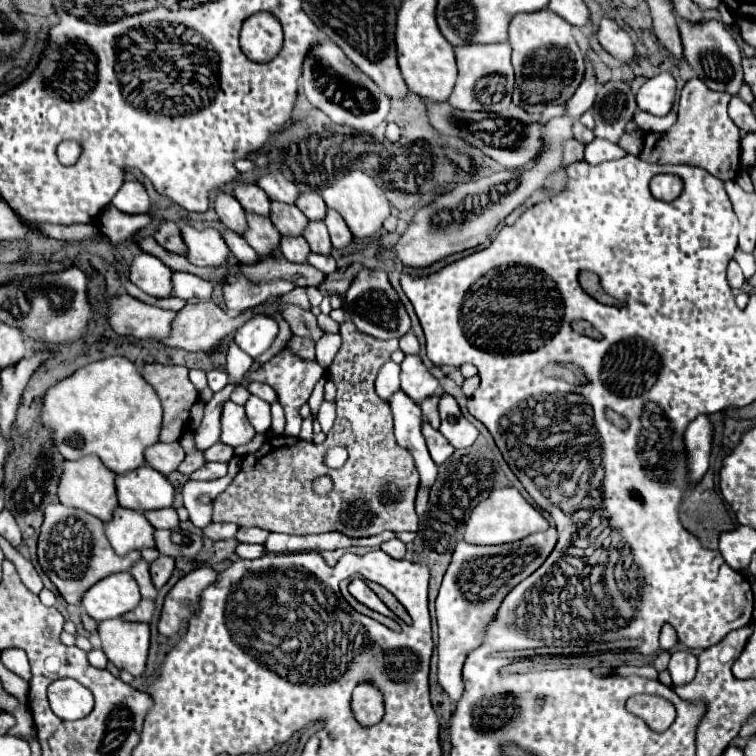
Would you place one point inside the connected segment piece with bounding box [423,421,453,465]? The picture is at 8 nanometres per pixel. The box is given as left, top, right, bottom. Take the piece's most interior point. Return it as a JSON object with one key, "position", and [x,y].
{"position":[439,447]}

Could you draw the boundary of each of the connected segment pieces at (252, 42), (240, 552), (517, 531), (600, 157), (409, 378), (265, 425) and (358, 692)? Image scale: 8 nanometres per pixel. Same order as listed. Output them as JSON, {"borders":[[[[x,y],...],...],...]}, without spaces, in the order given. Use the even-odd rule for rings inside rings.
{"borders":[[[[269,13],[249,17],[241,29],[241,49],[251,61],[269,61],[283,45],[283,29]]],[[[239,543],[237,549],[235,549],[235,555],[239,559],[257,559],[261,555],[265,555],[265,547],[263,545],[245,545],[245,543]]],[[[503,487],[503,489],[493,489],[491,495],[473,509],[473,513],[467,519],[465,541],[473,545],[501,545],[519,541],[537,531],[545,531],[547,527],[549,521],[543,517],[543,513],[535,509],[515,487]]],[[[595,137],[591,143],[585,145],[585,161],[591,163],[591,165],[603,163],[603,161],[609,161],[609,159],[621,159],[621,157],[625,157],[625,151],[619,145],[607,141],[607,139]]],[[[405,355],[401,363],[401,389],[413,397],[413,401],[421,401],[431,397],[439,387],[437,379],[427,371],[419,355]]],[[[251,395],[243,407],[245,407],[249,423],[253,425],[253,429],[257,433],[269,431],[269,427],[271,427],[271,411],[269,411],[269,403],[267,401]]],[[[369,681],[359,683],[353,691],[353,709],[355,709],[355,717],[361,725],[375,725],[383,717],[381,691]]]]}

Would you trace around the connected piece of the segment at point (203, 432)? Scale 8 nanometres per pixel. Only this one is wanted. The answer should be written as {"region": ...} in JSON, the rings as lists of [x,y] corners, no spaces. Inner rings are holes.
{"region":[[[229,383],[225,389],[221,389],[219,393],[215,393],[211,397],[211,401],[205,405],[205,415],[203,415],[203,421],[201,425],[195,429],[195,449],[199,451],[205,451],[207,447],[211,447],[213,443],[219,441],[219,413],[223,409],[223,401],[229,399],[233,391],[233,385]]]}

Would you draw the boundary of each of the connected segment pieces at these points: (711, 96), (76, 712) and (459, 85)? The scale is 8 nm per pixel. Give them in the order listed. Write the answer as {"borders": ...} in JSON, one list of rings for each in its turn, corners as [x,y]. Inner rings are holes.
{"borders":[[[[701,79],[687,81],[681,91],[677,111],[677,123],[663,135],[647,135],[641,151],[641,159],[649,163],[673,163],[673,165],[697,165],[721,181],[735,179],[739,173],[739,127],[729,119],[727,105],[731,95],[715,93],[707,89]]],[[[57,679],[52,682],[47,689],[47,699],[51,703],[51,709],[63,719],[83,719],[94,706],[92,693],[75,679]],[[57,697],[61,697],[61,703],[71,705],[59,705]]],[[[463,43],[455,47],[457,59],[457,83],[453,87],[447,103],[453,109],[461,111],[479,111],[479,109],[495,109],[495,105],[509,105],[513,93],[513,67],[511,67],[511,45],[493,43],[493,45],[477,45]]]]}

